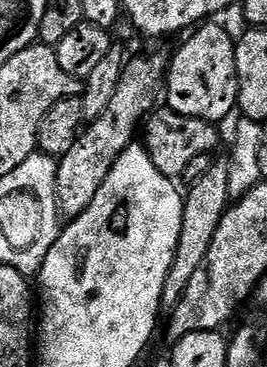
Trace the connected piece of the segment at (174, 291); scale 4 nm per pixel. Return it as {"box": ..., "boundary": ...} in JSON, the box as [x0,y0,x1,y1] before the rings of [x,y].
{"box":[162,160,232,311],"boundary":[[[215,160],[208,171],[196,179],[194,184],[185,190],[182,202],[182,222],[180,223],[180,243],[176,247],[176,255],[172,259],[172,267],[168,271],[168,279],[164,279],[164,295],[162,309],[169,311],[180,303],[184,295],[184,287],[188,287],[192,275],[200,263],[204,263],[204,255],[208,255],[208,247],[212,247],[212,238],[216,236],[216,227],[220,227],[220,219],[232,204],[229,195],[229,160]]]}

